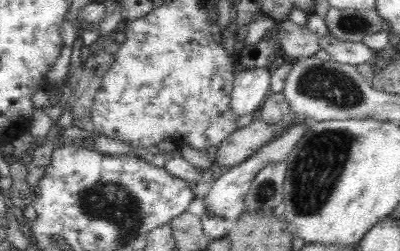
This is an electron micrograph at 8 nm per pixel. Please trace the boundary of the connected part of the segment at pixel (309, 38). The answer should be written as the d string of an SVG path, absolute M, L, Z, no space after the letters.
M290 19L277 23L277 36L280 41L280 47L285 51L285 55L291 58L304 59L315 56L317 51L322 47L318 44L318 37L307 26L299 25L292 22Z

